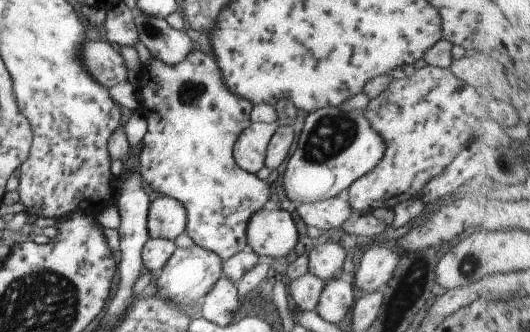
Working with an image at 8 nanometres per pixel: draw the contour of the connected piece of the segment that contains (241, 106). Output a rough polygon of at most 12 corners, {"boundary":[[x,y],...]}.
{"boundary":[[211,55],[134,80],[143,180],[224,262],[270,183],[236,164],[253,104]]}

